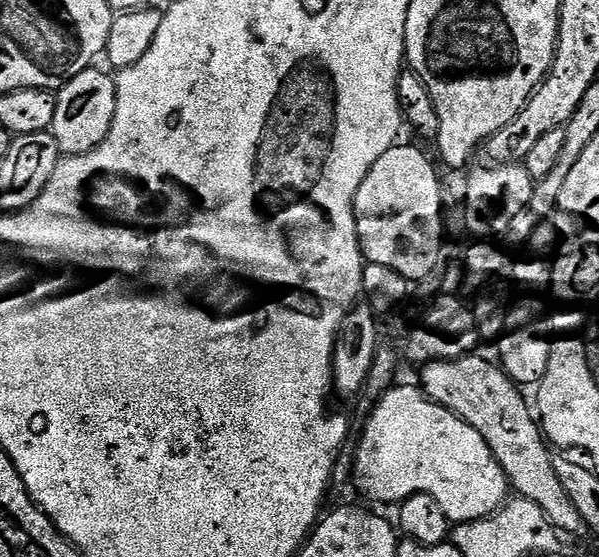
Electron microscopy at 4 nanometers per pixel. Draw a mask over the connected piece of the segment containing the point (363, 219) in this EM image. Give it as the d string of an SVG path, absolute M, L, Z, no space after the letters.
M396 145L372 165L368 177L360 185L354 198L354 212L358 222L358 240L362 246L362 257L366 263L388 265L396 269L400 277L411 281L421 281L435 274L438 254L442 251L442 233L444 234L444 200L442 201L442 183L430 164L430 159L418 147Z

